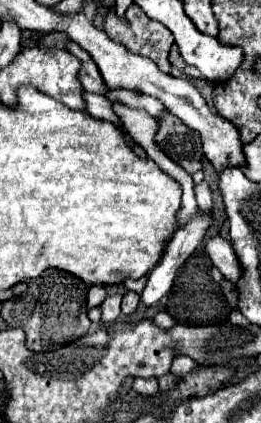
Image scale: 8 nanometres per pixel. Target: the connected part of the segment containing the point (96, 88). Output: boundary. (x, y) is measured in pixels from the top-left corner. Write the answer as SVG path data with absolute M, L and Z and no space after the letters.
M73 41L67 45L67 49L79 59L79 61L83 61L83 69L81 69L81 83L85 85L85 89L89 91L89 93L97 93L97 95L109 95L109 87L105 85L105 81L103 81L103 77L101 77L101 73L99 73L99 69L97 69L97 65L95 65L95 61L89 57L89 53L85 53L79 45L75 45Z

